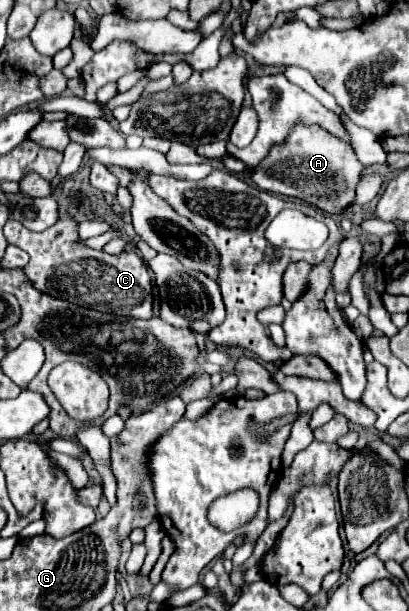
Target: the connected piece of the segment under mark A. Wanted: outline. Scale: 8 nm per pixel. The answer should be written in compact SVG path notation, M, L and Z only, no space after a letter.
M298 126L288 136L284 146L274 146L270 150L268 158L264 158L260 162L260 166L256 170L252 170L252 180L260 190L304 200L304 202L308 202L308 204L312 204L312 206L316 206L316 208L320 208L320 210L324 210L328 214L340 214L354 200L354 188L356 188L358 180L360 180L360 170L364 170L362 162L358 160L356 152L342 138L332 136L330 132L322 130L320 126L310 126L310 128Z

